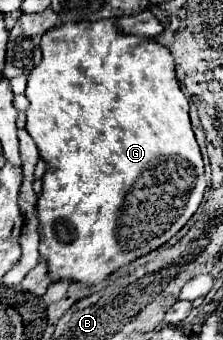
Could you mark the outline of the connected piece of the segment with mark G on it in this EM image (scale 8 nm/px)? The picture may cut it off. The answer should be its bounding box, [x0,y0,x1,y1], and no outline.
[25,20,205,286]

